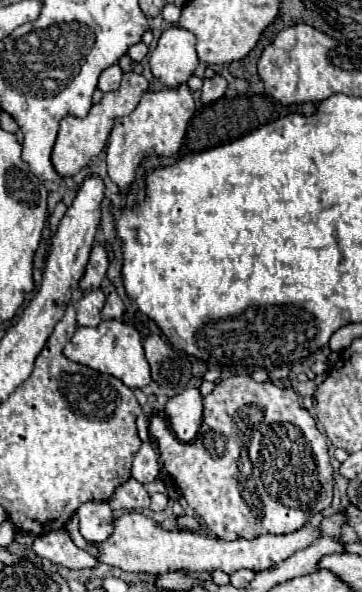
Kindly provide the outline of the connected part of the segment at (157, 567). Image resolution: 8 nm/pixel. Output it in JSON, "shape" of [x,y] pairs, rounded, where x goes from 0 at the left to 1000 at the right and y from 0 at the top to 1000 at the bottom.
{"shape":[[[348,867],[326,880],[315,880],[315,900],[276,921],[276,948],[331,958],[337,965],[370,968],[470,968],[470,965],[514,965],[514,968],[591,968],[597,961],[641,971],[663,961],[691,961],[702,968],[746,961],[746,954],[785,948],[812,931],[845,927],[884,907],[890,870],[867,870],[834,894],[796,904],[713,904],[702,910],[652,910],[613,914],[602,907],[580,907],[569,900],[525,900],[525,897],[459,897],[442,894],[420,877],[387,867]]]}

